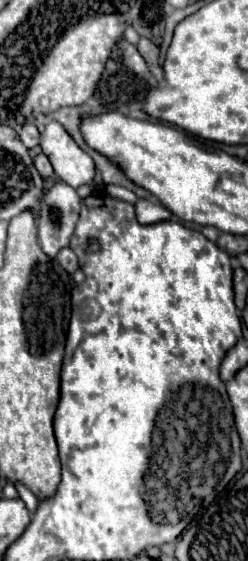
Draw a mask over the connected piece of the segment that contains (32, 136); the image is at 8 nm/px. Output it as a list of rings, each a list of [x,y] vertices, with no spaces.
[[[26,123],[26,125],[22,127],[22,131],[20,131],[20,139],[22,139],[22,143],[24,143],[28,149],[36,147],[36,145],[40,143],[40,133],[38,133],[36,125]]]

